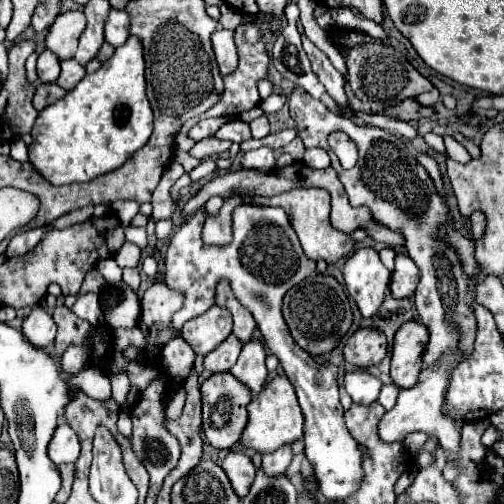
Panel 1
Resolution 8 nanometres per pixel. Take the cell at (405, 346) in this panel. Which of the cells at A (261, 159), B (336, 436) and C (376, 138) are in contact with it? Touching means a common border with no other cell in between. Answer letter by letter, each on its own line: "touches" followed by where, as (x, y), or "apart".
A: apart
B: apart
C: touches (426, 343)

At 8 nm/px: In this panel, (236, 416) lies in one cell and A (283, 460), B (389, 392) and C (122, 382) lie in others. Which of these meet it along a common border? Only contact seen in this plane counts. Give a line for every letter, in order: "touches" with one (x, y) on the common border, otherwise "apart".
A: apart
B: apart
C: apart

